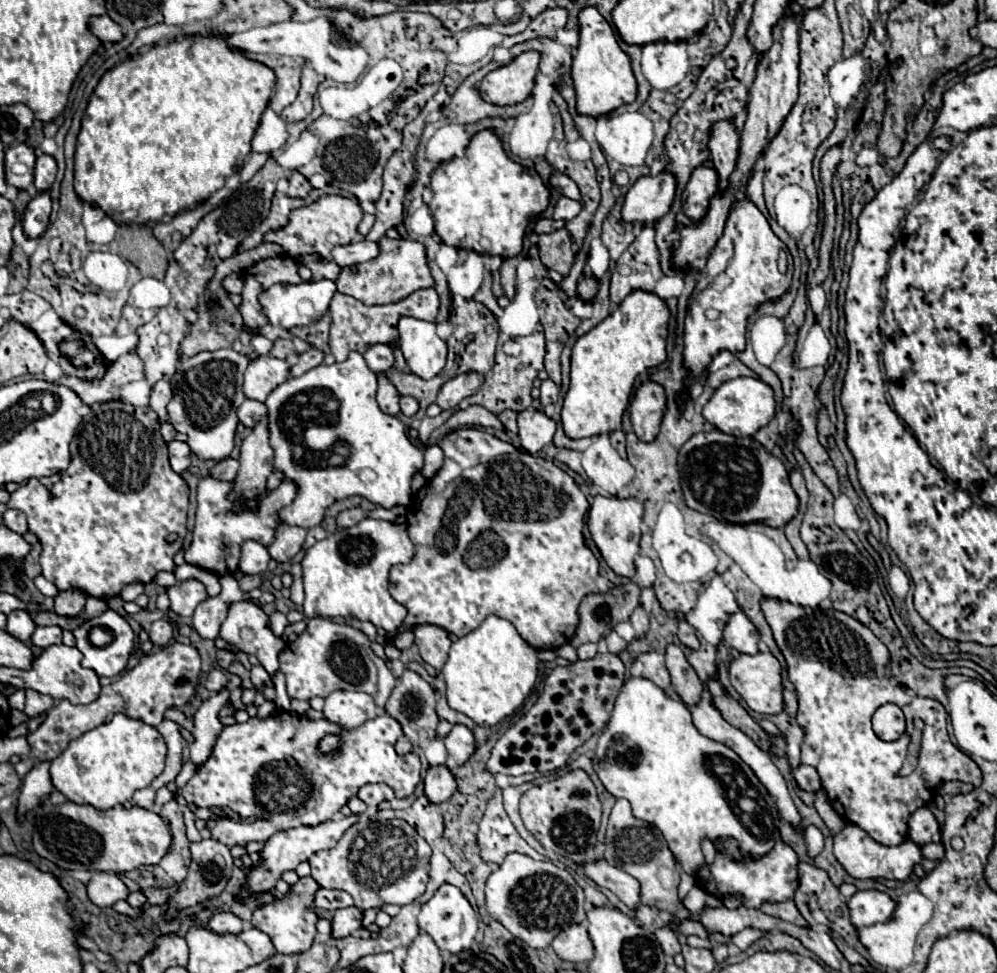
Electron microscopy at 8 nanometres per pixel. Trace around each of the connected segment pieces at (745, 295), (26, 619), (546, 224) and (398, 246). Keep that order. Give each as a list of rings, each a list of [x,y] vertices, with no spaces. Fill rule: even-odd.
[[[743,199],[743,201],[739,201],[739,203],[733,205],[733,209],[729,213],[729,219],[725,223],[725,233],[717,241],[715,249],[711,251],[709,261],[707,261],[707,267],[709,269],[717,269],[717,271],[721,269],[731,279],[731,283],[723,291],[717,291],[715,285],[709,285],[705,289],[697,289],[691,295],[691,299],[689,299],[689,311],[687,311],[687,317],[685,317],[685,353],[683,353],[685,355],[685,367],[691,373],[689,383],[709,365],[709,361],[721,349],[727,349],[731,353],[737,353],[737,351],[745,349],[745,331],[747,331],[747,319],[749,319],[749,315],[765,299],[777,299],[777,297],[781,297],[789,289],[789,285],[791,285],[791,273],[793,273],[793,261],[791,261],[791,255],[789,255],[785,243],[779,241],[779,237],[771,231],[767,219],[763,217],[763,213],[749,199]],[[781,253],[787,257],[787,269],[783,269],[779,265]]]
[[[13,611],[7,615],[7,631],[17,637],[19,641],[29,641],[33,631],[35,631],[35,623],[31,619],[31,615],[27,611]]]
[[[537,219],[535,223],[535,233],[541,235],[541,233],[553,233],[557,229],[565,227],[565,221],[555,221],[555,219]]]
[[[381,237],[377,245],[379,245],[379,255],[375,259],[341,269],[335,281],[339,293],[351,295],[365,305],[387,305],[409,297],[413,291],[433,287],[433,277],[425,259],[425,247],[419,241]]]

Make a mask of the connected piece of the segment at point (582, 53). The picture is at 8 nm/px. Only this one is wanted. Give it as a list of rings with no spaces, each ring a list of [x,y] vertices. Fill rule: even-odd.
[[[587,7],[579,13],[579,35],[581,39],[571,67],[571,81],[577,95],[577,113],[599,117],[625,103],[633,103],[637,97],[637,83],[631,71],[631,61],[621,51],[611,25],[599,15],[595,7]]]

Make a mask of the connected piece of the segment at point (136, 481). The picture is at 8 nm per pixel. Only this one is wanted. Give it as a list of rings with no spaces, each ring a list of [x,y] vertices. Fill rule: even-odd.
[[[107,401],[103,403],[99,409],[91,411],[89,415],[85,415],[83,423],[79,425],[79,431],[77,431],[77,437],[73,441],[73,451],[71,451],[71,465],[67,467],[67,471],[61,475],[61,479],[53,485],[53,499],[49,497],[49,491],[37,481],[37,479],[29,479],[25,485],[21,485],[17,491],[11,493],[9,501],[7,501],[7,507],[11,509],[19,509],[27,515],[27,521],[29,521],[29,531],[39,539],[43,551],[41,551],[41,557],[39,557],[39,563],[41,563],[41,569],[43,569],[43,577],[47,581],[51,581],[59,591],[67,591],[67,589],[83,589],[87,595],[91,597],[97,597],[97,599],[109,599],[113,595],[119,595],[121,589],[133,581],[143,581],[143,583],[149,583],[153,581],[153,577],[159,573],[159,571],[173,571],[175,569],[175,563],[173,563],[173,557],[175,553],[183,547],[183,539],[187,535],[187,507],[189,507],[189,489],[187,489],[187,483],[183,481],[181,475],[177,475],[171,465],[169,465],[169,459],[167,459],[167,443],[163,441],[161,433],[159,433],[159,419],[157,419],[157,413],[151,409],[151,407],[133,407],[133,405],[127,405],[127,403],[119,403],[119,401]],[[169,533],[177,533],[179,539],[175,543],[165,543],[165,537]]]

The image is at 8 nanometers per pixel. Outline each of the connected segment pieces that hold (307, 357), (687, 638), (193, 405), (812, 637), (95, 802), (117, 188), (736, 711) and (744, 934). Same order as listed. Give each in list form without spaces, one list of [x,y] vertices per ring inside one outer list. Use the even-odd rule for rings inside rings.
[[[311,347],[309,351],[301,353],[301,355],[299,355],[299,363],[291,367],[291,377],[299,377],[299,375],[307,373],[309,369],[313,369],[313,367],[317,367],[317,365],[321,365],[321,363],[323,363],[323,353],[321,353],[319,349]]]
[[[681,619],[679,621],[679,629],[677,629],[677,637],[683,645],[687,645],[689,649],[697,649],[699,647],[699,641],[697,641],[697,635],[695,635],[695,629],[685,621]]]
[[[233,349],[203,351],[193,357],[183,357],[177,365],[177,373],[171,379],[173,399],[167,405],[169,423],[185,433],[187,445],[191,451],[205,461],[227,459],[233,451],[235,427],[237,427],[237,409],[245,401],[243,395],[243,373],[249,359]]]
[[[763,597],[761,609],[785,655],[789,679],[799,695],[797,721],[805,729],[801,763],[817,769],[833,809],[845,821],[859,825],[881,845],[901,845],[907,839],[909,815],[933,801],[937,783],[963,781],[975,787],[981,785],[977,763],[949,739],[945,707],[935,699],[911,695],[905,687],[891,683],[893,679],[887,669],[889,651],[869,627],[853,617],[841,615],[839,645],[829,645],[809,609],[771,597]],[[815,657],[817,661],[813,661]],[[885,703],[897,703],[907,719],[907,731],[897,741],[881,741],[871,729],[875,709]],[[915,717],[925,721],[919,765],[911,775],[899,777],[909,745],[909,721]]]
[[[117,713],[113,721],[71,741],[69,747],[51,761],[51,779],[53,787],[69,801],[105,811],[123,805],[137,789],[147,787],[163,771],[165,755],[167,745],[155,727]]]
[[[181,37],[115,65],[101,77],[83,115],[75,151],[77,197],[124,224],[157,223],[165,215],[175,217],[205,201],[225,185],[225,177],[241,169],[245,155],[251,153],[251,139],[273,87],[275,73],[231,49],[223,37]]]
[[[725,695],[725,697],[713,697],[713,703],[715,707],[721,711],[721,715],[725,717],[725,721],[729,721],[733,727],[741,729],[747,737],[753,739],[753,743],[763,749],[763,751],[769,751],[771,747],[771,741],[769,741],[769,735],[761,729],[761,725],[741,707],[739,701],[735,701],[733,697]]]
[[[743,929],[741,933],[733,935],[733,943],[745,951],[745,949],[747,949],[753,941],[757,941],[759,937],[763,937],[761,931],[757,931],[757,929]]]

